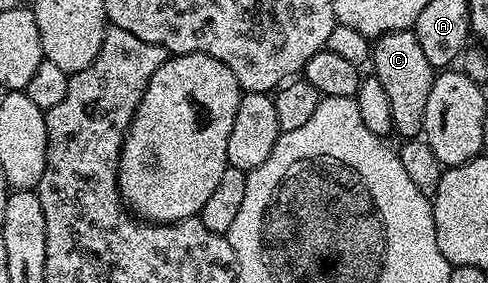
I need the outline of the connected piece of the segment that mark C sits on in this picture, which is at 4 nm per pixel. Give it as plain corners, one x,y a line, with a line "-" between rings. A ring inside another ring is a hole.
404,29
403,31
395,31
394,33
385,33
383,36
376,38
371,45
371,69
372,76
379,79
379,83
383,83
383,91
387,91
387,99
391,102
391,119
393,120
394,130
399,134
402,133
402,138
417,139
422,136
421,128
423,127
423,111
427,111
427,95
431,92
431,83
435,76
435,70
431,63
427,63
427,58
423,56
423,50
419,48
419,39
413,34
412,29

